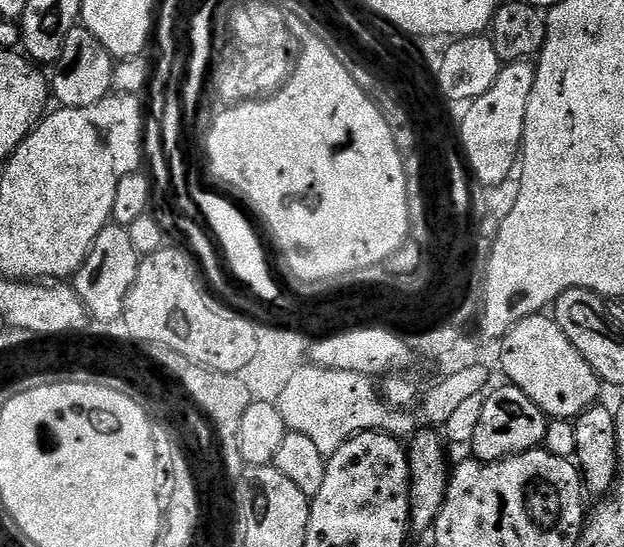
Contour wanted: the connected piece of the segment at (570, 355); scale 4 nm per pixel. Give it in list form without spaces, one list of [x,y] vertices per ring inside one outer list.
[[[538,314],[521,320],[503,337],[500,344],[504,379],[519,390],[523,390],[523,394],[527,394],[527,398],[531,398],[531,402],[535,402],[535,406],[539,406],[539,410],[543,410],[546,417],[574,421],[598,403],[597,395],[600,394],[601,388],[603,389],[603,381],[591,370],[591,366],[587,366],[583,354],[579,354],[579,350],[571,346],[567,334],[563,334],[563,330],[552,315]]]

